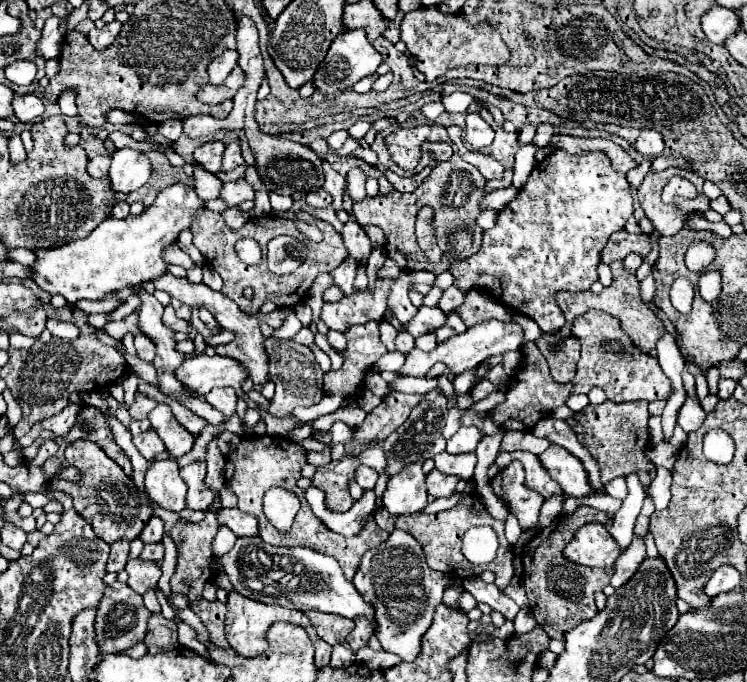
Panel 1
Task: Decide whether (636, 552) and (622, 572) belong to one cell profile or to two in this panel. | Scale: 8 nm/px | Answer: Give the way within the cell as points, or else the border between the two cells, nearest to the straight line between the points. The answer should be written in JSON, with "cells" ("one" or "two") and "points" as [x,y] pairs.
{"cells":"one","points":[[624,564]]}

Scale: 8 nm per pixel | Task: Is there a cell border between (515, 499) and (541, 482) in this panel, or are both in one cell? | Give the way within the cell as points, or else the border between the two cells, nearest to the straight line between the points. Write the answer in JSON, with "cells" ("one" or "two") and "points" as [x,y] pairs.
{"cells":"two","points":[[501,468],[508,466],[512,461],[519,461],[525,471],[525,484],[530,489],[540,493],[545,499]]}

